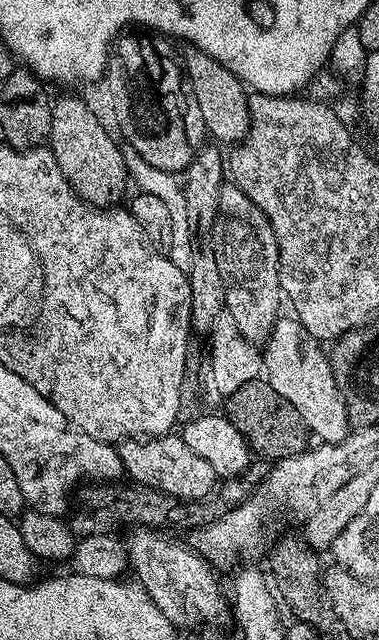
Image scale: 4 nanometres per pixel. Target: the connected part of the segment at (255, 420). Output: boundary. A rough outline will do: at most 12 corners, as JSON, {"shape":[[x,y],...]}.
{"shape":[[268,380],[229,395],[225,413],[254,454],[308,448],[299,411]]}

